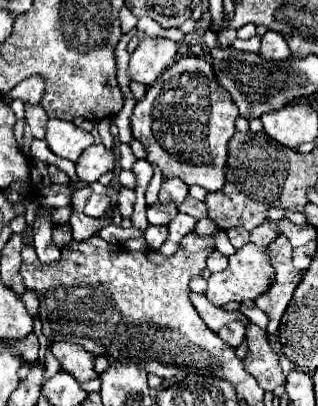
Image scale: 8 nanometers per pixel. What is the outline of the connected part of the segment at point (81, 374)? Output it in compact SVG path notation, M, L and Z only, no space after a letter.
M52 343L50 349L58 359L60 369L78 379L78 383L98 377L94 371L94 355L88 355L88 351L76 347L76 343Z

